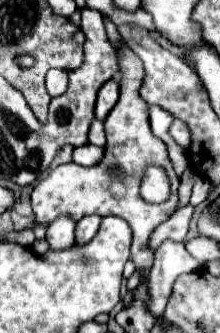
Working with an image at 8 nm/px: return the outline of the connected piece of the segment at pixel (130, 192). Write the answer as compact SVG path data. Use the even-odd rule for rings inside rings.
M123 44L123 48L121 48L121 54L119 54L119 66L121 66L121 74L123 74L123 78L121 78L121 96L119 96L119 100L117 100L117 104L113 106L113 110L109 112L109 116L105 118L105 136L107 136L107 144L105 144L105 154L103 154L103 158L101 158L101 162L97 162L95 166L89 166L89 168L83 168L83 166L77 166L77 164L73 164L73 162L69 162L69 164L61 164L61 166L57 166L57 168L55 168L55 170L53 170L53 172L51 172L51 174L49 174L49 176L45 178L45 180L41 180L41 182L39 182L37 186L35 186L35 190L33 190L33 194L31 194L31 200L33 200L33 212L35 212L35 222L37 222L37 224L31 224L29 225L28 228L32 229L35 225L38 225L38 224L49 224L51 220L55 220L55 216L57 216L57 214L63 214L63 212L67 212L67 214L71 214L71 216L73 216L75 220L81 220L81 216L85 216L85 214L99 214L99 216L107 216L107 214L111 214L111 216L113 216L113 214L115 214L115 216L119 216L119 218L123 218L123 220L127 220L127 222L129 222L129 226L131 226L131 230L133 230L133 244L131 244L131 260L135 262L135 266L137 266L137 270L143 270L143 268L145 268L145 270L149 272L149 268L151 268L151 260L153 260L153 252L149 250L149 246L147 246L147 242L149 242L149 236L151 236L151 232L153 232L153 230L155 230L155 228L157 228L157 226L159 226L161 222L165 222L165 220L167 220L167 218L169 218L169 216L173 214L173 210L175 210L175 206L177 206L177 186L179 186L179 178L175 176L175 172L173 172L173 166L171 166L171 162L169 162L169 158L167 158L167 146L165 146L165 144L163 144L163 142L161 142L161 140L159 140L157 136L153 136L153 132L151 132L151 126L149 126L149 118L147 118L147 104L145 104L145 102L141 100L141 96L139 96L139 80L143 80L143 68L139 68L139 60L135 60L135 54L133 54L133 52L131 52L131 50L129 50L129 48L125 46L125 44ZM109 166L119 166L119 168L123 170L123 176L119 176L119 178L115 178L115 176L109 176L109 174L107 174L107 168L109 168ZM149 166L159 166L159 168L163 168L163 170L167 172L167 178L169 178L169 184L171 184L171 194L169 194L169 198L167 198L165 202L161 202L161 204L151 204L151 202L145 202L145 200L141 198L141 192L139 192L139 188L141 188L141 180L143 180L143 174L145 174L145 170L147 170Z

